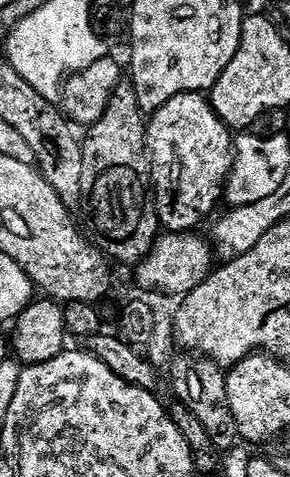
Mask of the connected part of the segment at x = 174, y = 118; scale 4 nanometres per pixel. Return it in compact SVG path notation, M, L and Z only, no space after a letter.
M186 92L169 98L150 117L147 126L147 156L149 157L149 184L153 189L155 212L159 223L168 233L187 234L195 228L224 199L227 176L233 159L233 132L223 119L211 109L211 101L198 92Z

